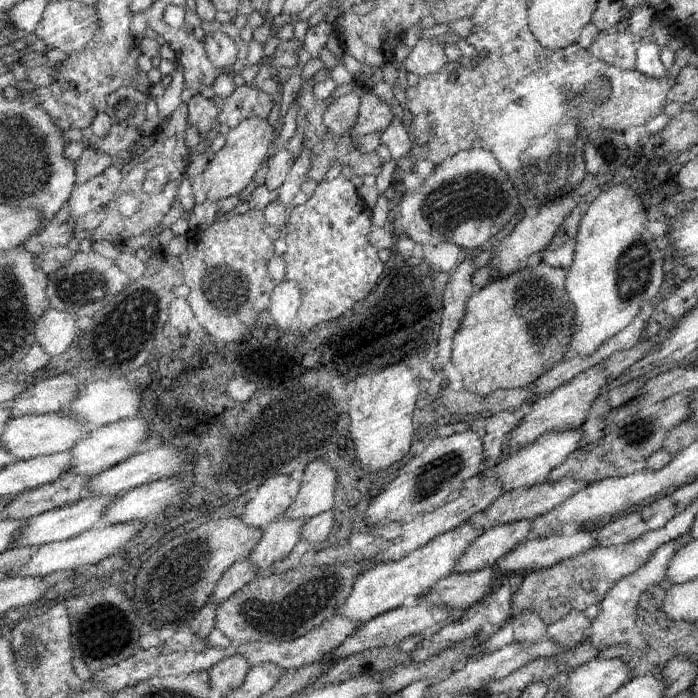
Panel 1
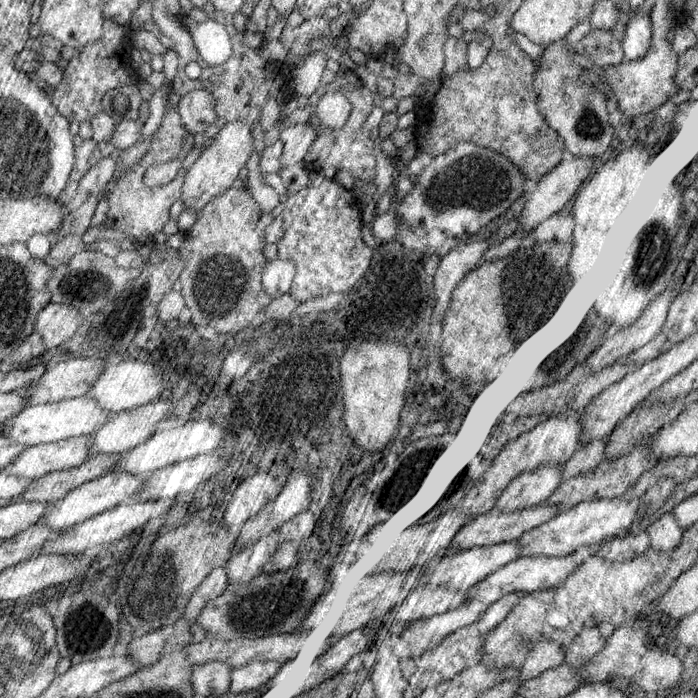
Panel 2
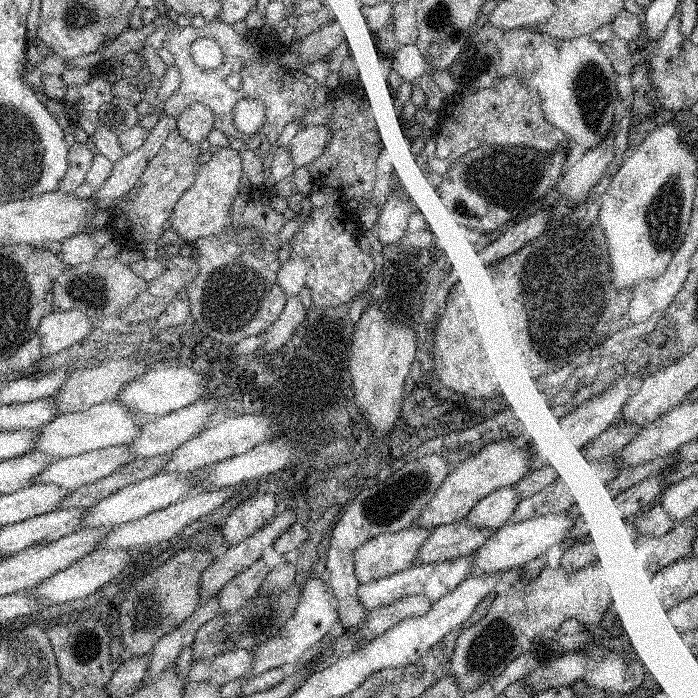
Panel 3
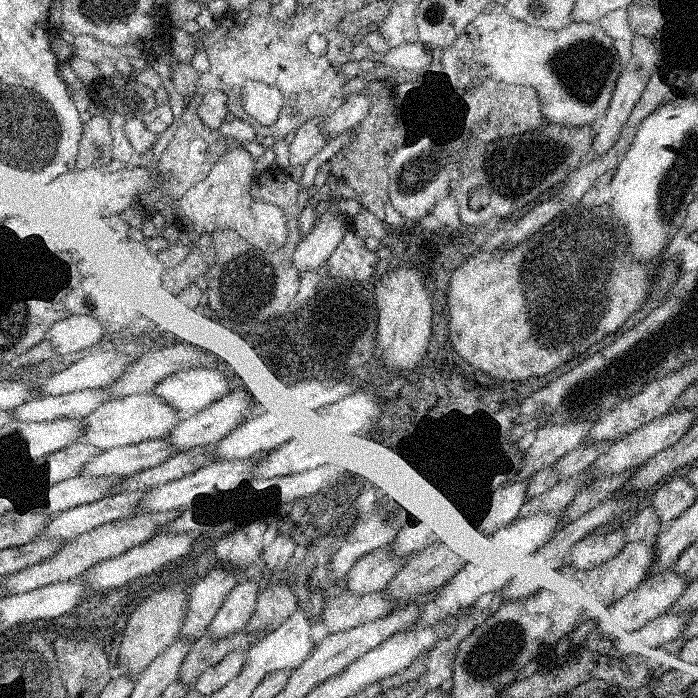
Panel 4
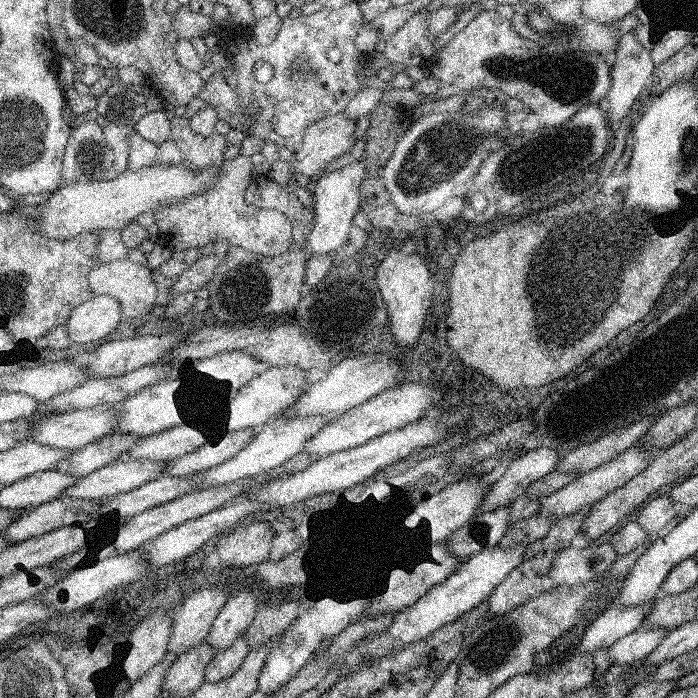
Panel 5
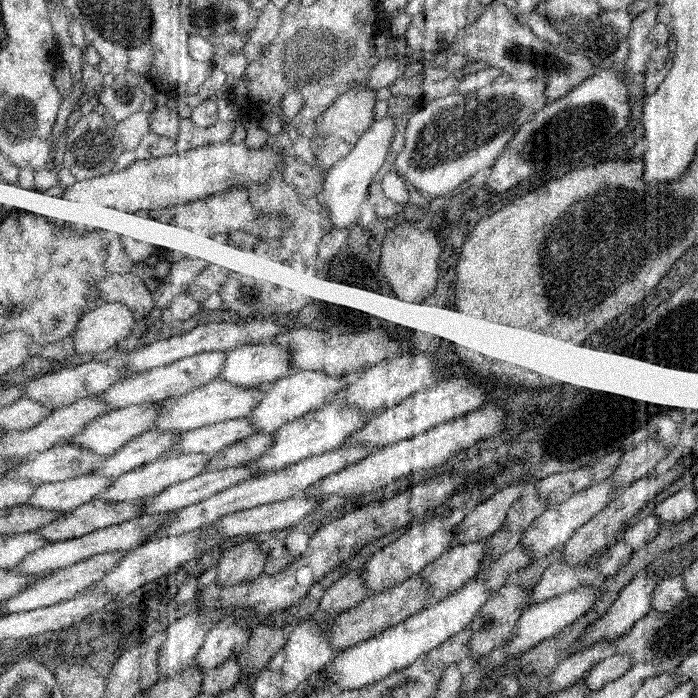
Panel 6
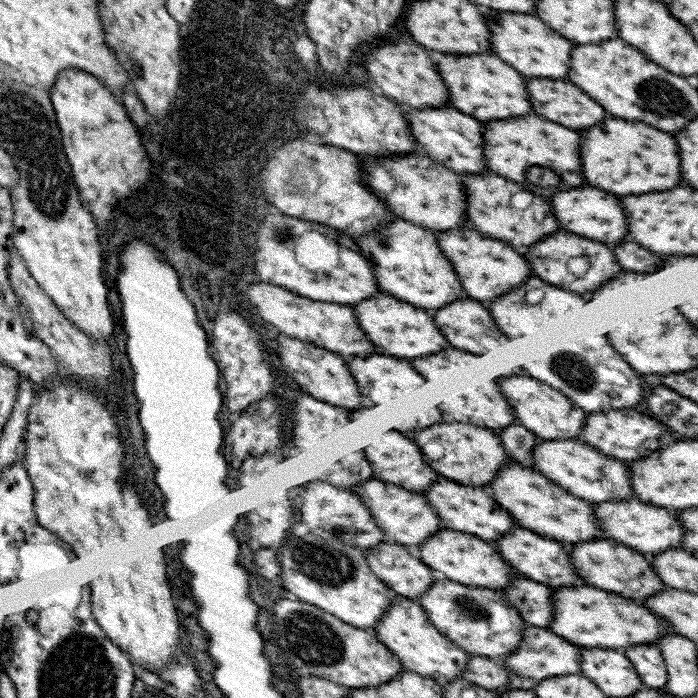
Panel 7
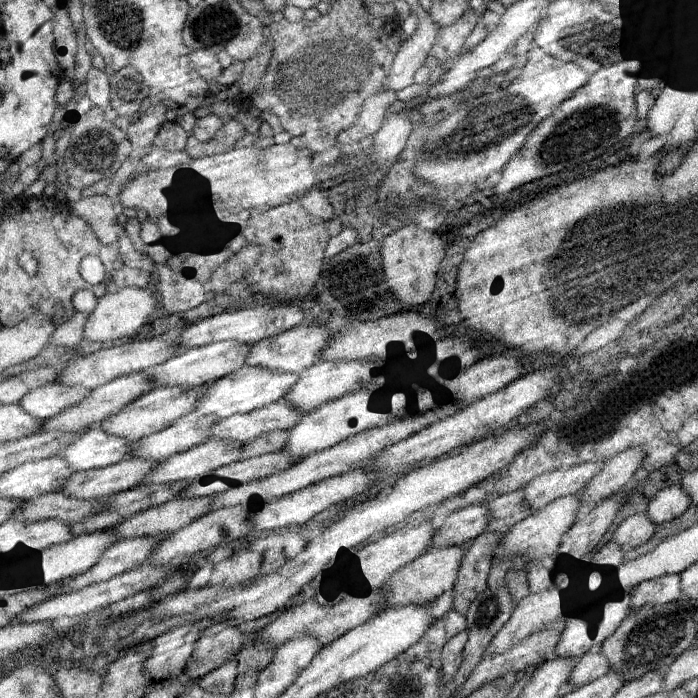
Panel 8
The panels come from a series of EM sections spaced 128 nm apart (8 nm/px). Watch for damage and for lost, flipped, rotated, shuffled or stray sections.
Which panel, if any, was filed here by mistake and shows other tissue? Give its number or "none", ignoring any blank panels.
7

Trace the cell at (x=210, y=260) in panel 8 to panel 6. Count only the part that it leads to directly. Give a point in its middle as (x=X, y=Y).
(x=179, y=280)

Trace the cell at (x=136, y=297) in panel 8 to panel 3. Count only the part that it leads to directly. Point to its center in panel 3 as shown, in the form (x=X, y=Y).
(x=60, y=330)

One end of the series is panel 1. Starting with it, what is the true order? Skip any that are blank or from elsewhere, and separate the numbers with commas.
1, 2, 3, 4, 5, 6, 8

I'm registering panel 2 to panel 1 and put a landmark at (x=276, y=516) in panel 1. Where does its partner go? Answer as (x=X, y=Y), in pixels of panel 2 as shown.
(x=266, y=509)

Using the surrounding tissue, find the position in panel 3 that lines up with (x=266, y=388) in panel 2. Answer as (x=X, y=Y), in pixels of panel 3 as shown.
(x=277, y=398)

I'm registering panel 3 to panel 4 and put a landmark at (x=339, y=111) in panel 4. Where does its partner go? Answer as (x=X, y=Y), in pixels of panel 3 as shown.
(x=324, y=123)

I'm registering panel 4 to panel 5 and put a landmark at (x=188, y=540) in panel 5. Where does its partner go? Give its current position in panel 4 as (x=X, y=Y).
(x=181, y=549)

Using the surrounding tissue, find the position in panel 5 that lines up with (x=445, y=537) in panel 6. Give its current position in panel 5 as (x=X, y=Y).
(x=449, y=521)

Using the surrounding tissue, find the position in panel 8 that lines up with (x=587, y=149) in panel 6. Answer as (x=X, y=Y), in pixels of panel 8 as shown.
(x=584, y=162)

